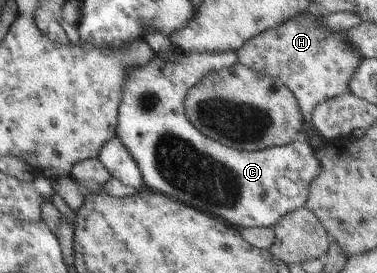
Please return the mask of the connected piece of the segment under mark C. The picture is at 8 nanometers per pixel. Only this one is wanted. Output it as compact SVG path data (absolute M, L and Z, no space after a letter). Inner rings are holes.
M179 51L179 53L176 53L171 59L173 60L173 63L165 63L161 57L157 57L155 54L155 58L149 65L131 73L129 81L126 81L126 84L124 85L122 105L118 111L118 129L115 136L119 136L120 140L126 143L127 149L134 155L135 161L138 162L138 165L141 167L142 177L145 179L145 189L161 192L163 195L168 195L169 197L175 198L194 208L221 217L221 219L224 219L228 224L240 229L261 226L274 227L282 217L305 206L306 201L310 199L310 189L313 186L313 181L317 180L318 175L322 172L322 162L319 161L316 151L314 151L309 142L305 141L305 139L298 138L295 139L295 141L288 143L286 146L275 146L256 152L238 150L211 139L207 134L204 134L202 130L194 126L185 113L184 101L191 87L194 87L199 80L205 79L211 72L219 72L233 67L238 62L236 51L210 54L189 54L188 52Z

